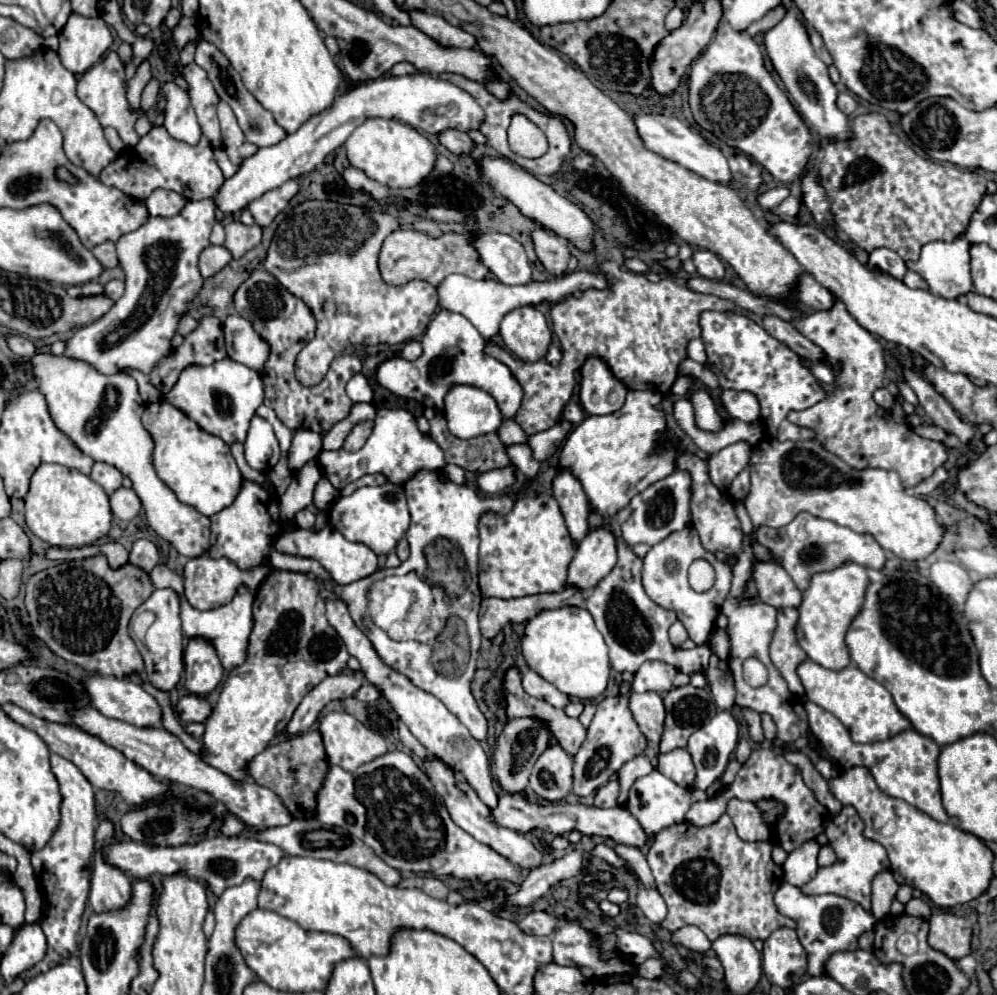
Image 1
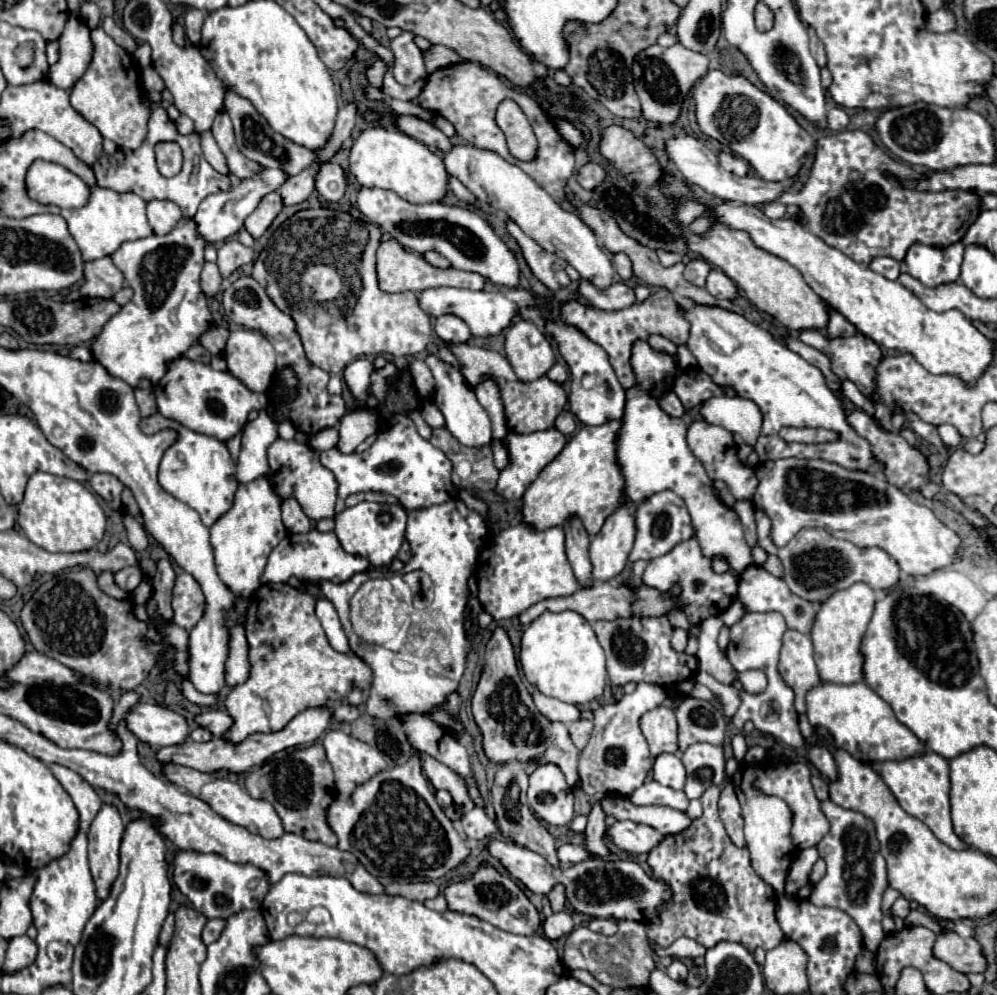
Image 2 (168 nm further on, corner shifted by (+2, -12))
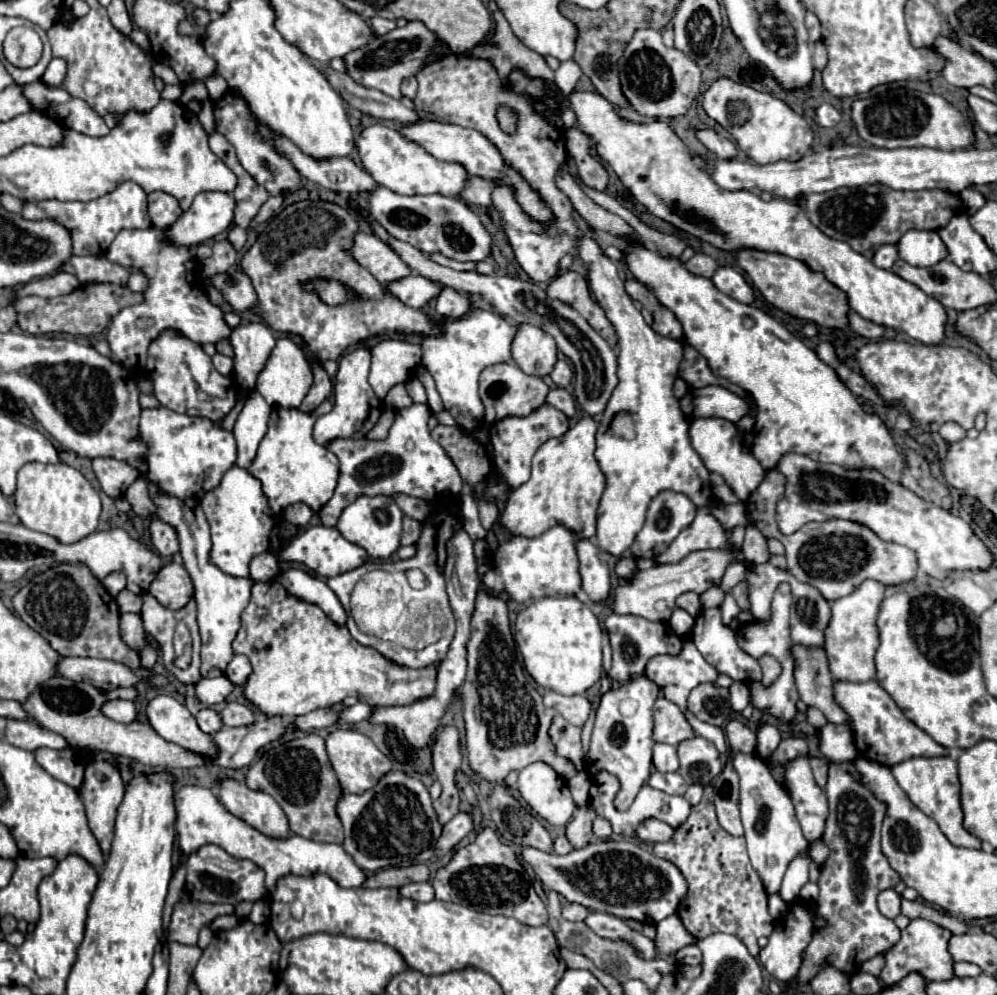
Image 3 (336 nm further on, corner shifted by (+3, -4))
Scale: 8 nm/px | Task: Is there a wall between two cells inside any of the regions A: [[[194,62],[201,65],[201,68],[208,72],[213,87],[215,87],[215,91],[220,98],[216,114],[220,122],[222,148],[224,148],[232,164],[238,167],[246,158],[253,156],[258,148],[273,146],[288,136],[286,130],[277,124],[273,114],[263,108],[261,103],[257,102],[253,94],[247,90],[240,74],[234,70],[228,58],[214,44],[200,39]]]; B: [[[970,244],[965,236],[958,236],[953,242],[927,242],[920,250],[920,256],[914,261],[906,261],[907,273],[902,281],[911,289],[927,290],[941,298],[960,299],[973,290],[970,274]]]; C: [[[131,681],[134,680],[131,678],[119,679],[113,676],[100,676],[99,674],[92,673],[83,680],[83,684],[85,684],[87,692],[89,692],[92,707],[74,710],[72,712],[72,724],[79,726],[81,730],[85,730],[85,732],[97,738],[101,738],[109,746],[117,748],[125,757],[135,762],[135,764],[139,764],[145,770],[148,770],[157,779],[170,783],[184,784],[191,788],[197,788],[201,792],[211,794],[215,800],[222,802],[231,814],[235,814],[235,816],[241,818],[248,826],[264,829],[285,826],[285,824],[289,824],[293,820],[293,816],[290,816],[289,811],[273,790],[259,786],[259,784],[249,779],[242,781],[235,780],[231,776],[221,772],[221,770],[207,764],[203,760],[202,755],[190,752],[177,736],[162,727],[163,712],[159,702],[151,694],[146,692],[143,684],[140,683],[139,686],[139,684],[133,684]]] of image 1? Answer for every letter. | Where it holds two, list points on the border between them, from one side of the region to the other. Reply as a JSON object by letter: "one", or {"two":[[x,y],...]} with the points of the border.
{"A":{"two":[[220,101],[224,101],[232,110],[244,137],[258,147]]},"B":{"two":[[908,270],[914,270],[926,282],[929,288]]},"C":{"two":[[92,707],[108,717],[126,721],[138,727],[161,725]]}}

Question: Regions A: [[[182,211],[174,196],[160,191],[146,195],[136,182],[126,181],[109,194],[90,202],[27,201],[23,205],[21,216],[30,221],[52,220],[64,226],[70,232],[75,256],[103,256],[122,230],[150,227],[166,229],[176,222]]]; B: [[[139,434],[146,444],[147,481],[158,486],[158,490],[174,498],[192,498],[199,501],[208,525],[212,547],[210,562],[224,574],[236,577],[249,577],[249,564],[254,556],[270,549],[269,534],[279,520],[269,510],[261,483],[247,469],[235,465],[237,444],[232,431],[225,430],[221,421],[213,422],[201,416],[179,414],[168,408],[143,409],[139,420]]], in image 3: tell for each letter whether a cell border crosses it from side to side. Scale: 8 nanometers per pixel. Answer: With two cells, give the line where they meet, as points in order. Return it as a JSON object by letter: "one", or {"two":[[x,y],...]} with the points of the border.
{"A":{"two":[[147,195],[147,215],[152,226]]},"B":{"two":[[234,465],[221,477],[216,487],[212,487],[198,500]]}}

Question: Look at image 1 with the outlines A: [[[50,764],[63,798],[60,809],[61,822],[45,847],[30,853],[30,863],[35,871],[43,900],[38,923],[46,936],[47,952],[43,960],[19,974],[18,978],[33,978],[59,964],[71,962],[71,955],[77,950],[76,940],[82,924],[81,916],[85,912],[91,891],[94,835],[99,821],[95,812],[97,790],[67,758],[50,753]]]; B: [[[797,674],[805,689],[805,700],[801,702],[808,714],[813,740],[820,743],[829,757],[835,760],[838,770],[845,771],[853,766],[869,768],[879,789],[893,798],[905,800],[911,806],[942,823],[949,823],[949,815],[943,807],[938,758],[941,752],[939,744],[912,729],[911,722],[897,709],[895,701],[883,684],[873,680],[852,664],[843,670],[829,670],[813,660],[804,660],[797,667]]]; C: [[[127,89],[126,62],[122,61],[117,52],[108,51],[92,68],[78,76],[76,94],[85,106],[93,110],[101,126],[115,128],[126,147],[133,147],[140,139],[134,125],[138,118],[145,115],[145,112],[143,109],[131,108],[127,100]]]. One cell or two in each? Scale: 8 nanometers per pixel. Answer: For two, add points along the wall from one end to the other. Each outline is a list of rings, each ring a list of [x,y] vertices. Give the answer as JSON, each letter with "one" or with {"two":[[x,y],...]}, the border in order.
{"A":"one","B":{"two":[[805,699],[808,698],[830,711],[858,742],[882,740],[905,729],[911,729]]},"C":"one"}

